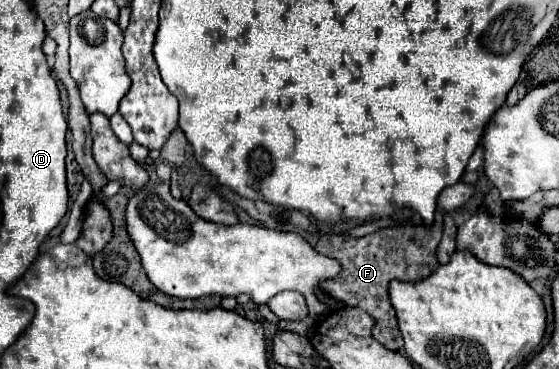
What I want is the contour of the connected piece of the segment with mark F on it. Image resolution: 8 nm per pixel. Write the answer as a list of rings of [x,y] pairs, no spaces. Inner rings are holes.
[[[438,211],[436,221],[432,227],[426,225],[398,225],[398,227],[386,227],[380,231],[374,231],[370,235],[358,237],[358,239],[344,239],[344,237],[328,237],[322,235],[314,249],[320,255],[332,257],[342,265],[342,271],[334,279],[326,279],[320,289],[334,299],[346,303],[348,307],[364,309],[372,319],[372,337],[382,343],[390,351],[402,349],[402,335],[398,331],[396,315],[392,311],[392,305],[388,301],[388,283],[392,279],[400,281],[418,281],[428,277],[430,271],[436,269],[436,247],[442,237],[442,213]]]

